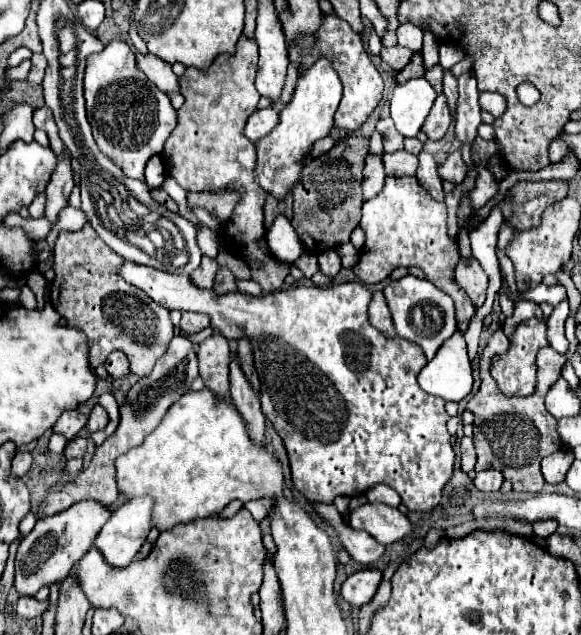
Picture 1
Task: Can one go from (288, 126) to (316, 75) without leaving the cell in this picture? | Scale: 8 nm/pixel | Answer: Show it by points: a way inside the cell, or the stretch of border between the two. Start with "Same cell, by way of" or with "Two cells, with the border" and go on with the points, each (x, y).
Same cell, by way of (302, 102)

